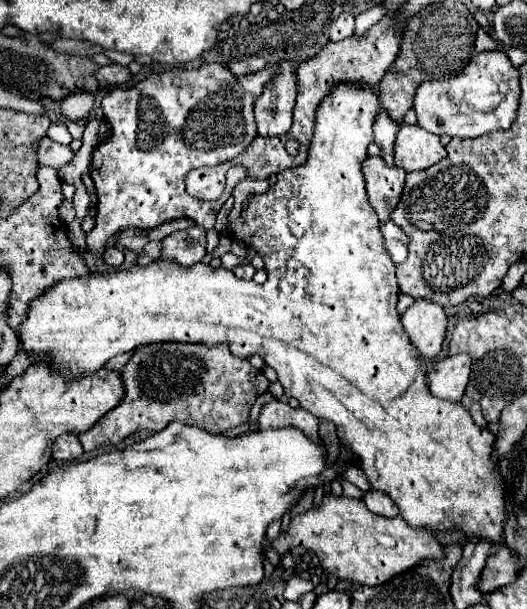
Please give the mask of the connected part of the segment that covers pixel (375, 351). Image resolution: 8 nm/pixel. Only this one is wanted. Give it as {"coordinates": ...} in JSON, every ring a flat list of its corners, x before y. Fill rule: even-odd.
{"coordinates":[[340,83,336,85,328,99,320,103,318,113,316,113,316,129,314,137,310,143,308,151,308,161,296,169,288,169,276,175,276,185,262,195,256,195,248,207,244,207,242,215,238,217,234,225,234,239,242,241,244,245,252,245,262,257,268,273,268,281,264,285,258,285,254,281,242,281,236,279,234,273,226,269,212,269,206,263,198,263,192,267,180,267,180,263,172,261,154,261,146,267,134,265,132,269,112,269,112,271,94,271,86,277,76,277,76,279,64,279,54,283,52,289,46,289,40,297,36,297,30,303,30,309,26,313,26,319,20,323,16,335,20,341,20,351,28,355,42,357,56,375,60,375,66,381,72,379,82,379,84,375,92,375,98,369,106,365,108,359,128,353,134,347,148,345,148,343,160,343,160,341,180,341,180,343,206,343,206,345,218,345,218,343,228,343,230,351,238,357,252,357,260,355,266,365,270,365,278,373,278,381,284,385,286,397,294,397,300,401,300,407,310,411,318,419,332,421,338,431,338,439,348,449,354,457,354,463,364,471,368,477,368,483,372,489,386,491,392,501,400,507,400,517,408,521,408,525,418,527,418,529,436,529,436,531,448,531,448,529,460,529,466,535,476,535,480,539,488,541,498,541,502,535,502,527,506,521,506,511,504,511,504,487,502,487,502,477,500,471,496,471,490,453,492,453,492,443,494,435,484,427,478,427,472,423,470,413,460,405,460,403,450,403,444,399,436,399,426,385,426,365,420,359,418,351,412,347,408,335,402,329,400,317,396,313,396,303,398,303,398,285,396,285,396,275,394,275,394,263,388,257,384,243,382,243,382,233,378,229,378,217,376,211,372,209,368,201,368,193,364,187,364,177,360,171,360,165,366,157,366,147,368,143,374,141,372,133,372,123,380,111,378,103,378,89,374,91,372,87,354,87]]}

